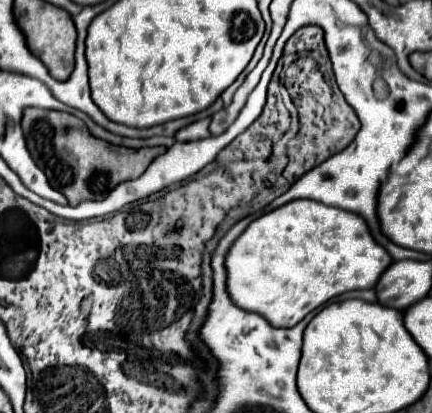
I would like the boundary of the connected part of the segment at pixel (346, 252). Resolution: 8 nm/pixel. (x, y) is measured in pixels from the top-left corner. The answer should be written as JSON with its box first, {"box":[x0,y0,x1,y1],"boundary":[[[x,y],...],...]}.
{"box":[226,200,392,328],"boundary":[[[294,200],[254,220],[232,244],[226,258],[226,286],[232,302],[238,304],[238,308],[264,316],[276,328],[292,328],[308,312],[334,296],[350,290],[374,288],[376,280],[382,276],[388,264],[392,264],[390,254],[386,248],[376,244],[360,216],[312,200]]]}

